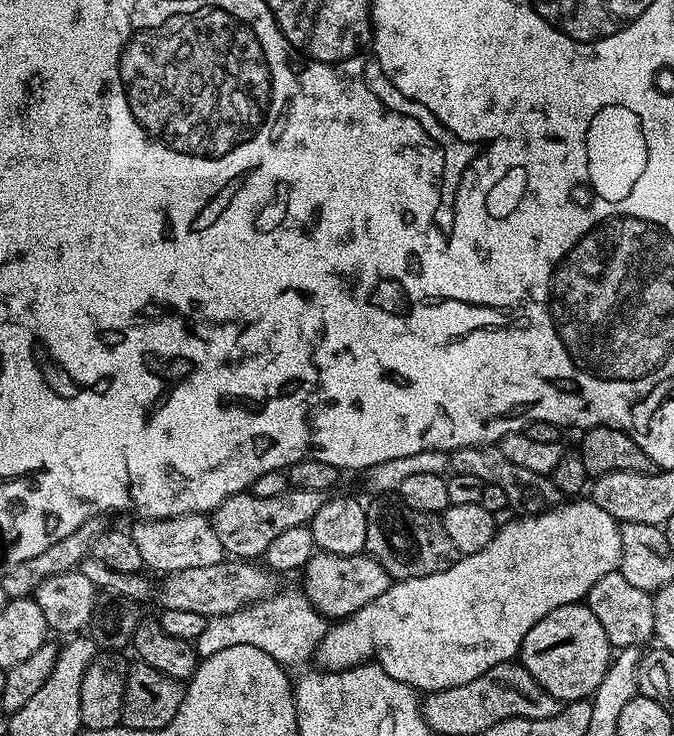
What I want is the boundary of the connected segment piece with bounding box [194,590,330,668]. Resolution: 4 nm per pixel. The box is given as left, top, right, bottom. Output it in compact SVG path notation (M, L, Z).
M277 591L275 596L270 596L266 600L261 600L260 603L251 605L242 609L240 612L235 612L229 616L217 616L211 621L210 631L206 630L196 641L194 647L201 657L212 656L218 650L222 650L226 646L258 646L258 650L262 650L266 654L270 654L270 658L274 658L285 667L291 668L298 664L304 663L306 660L314 656L314 653L319 649L323 641L324 635L328 633L330 624L329 621L313 608L303 595L297 591L284 592Z

